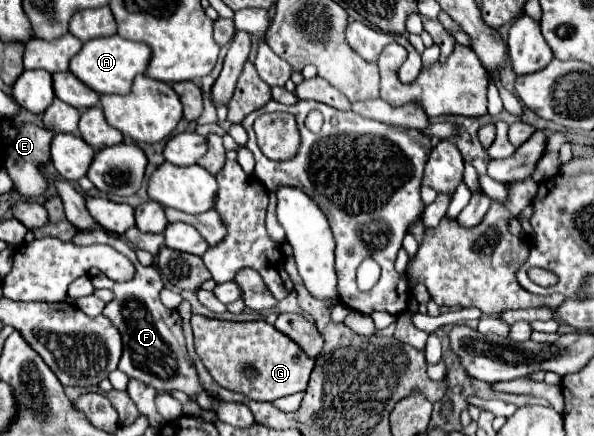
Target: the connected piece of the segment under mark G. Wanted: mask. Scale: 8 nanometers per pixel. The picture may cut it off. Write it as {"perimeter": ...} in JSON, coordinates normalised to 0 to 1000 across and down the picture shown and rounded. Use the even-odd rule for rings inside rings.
{"perimeter":[[[327,720],[323,757],[333,817],[370,885],[441,922],[458,922],[465,913],[515,894],[532,826],[515,817],[495,780],[485,780],[481,766],[468,761],[451,739],[380,739]],[[414,844],[428,844],[428,862],[414,862]]]}

